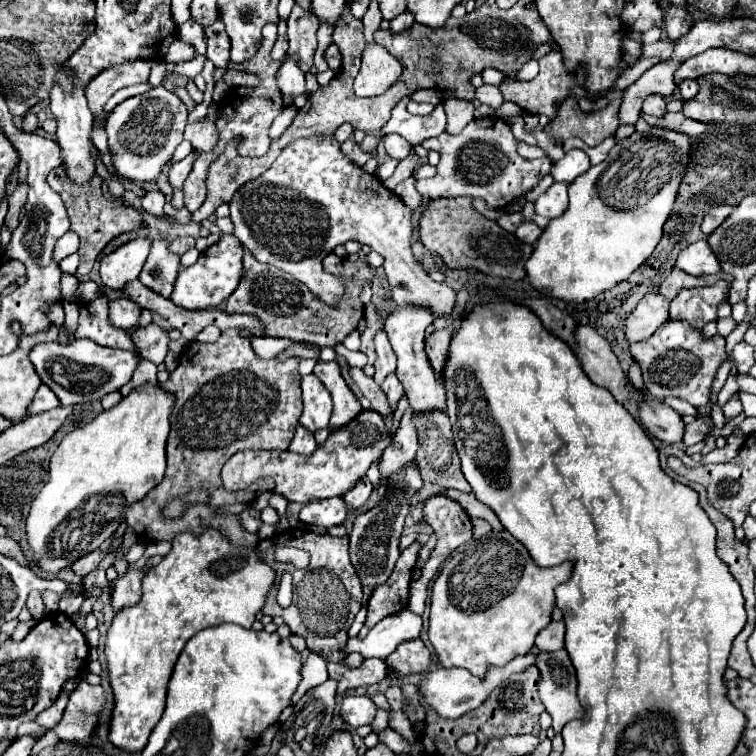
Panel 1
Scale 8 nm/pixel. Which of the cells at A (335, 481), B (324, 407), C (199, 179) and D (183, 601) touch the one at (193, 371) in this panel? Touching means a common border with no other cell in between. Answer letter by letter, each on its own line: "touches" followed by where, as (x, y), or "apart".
A: touches (238, 452)
B: touches (302, 400)
C: apart
D: touches (214, 528)

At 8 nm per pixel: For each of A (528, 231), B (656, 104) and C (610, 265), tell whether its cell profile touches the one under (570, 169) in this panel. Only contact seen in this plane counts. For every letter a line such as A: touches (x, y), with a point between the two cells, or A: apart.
A: apart
B: apart
C: touches (579, 175)

